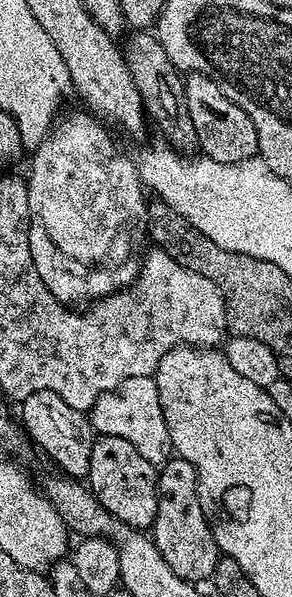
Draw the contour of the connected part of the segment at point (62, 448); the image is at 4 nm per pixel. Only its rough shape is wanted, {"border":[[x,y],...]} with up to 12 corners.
{"border":[[53,391],[21,402],[31,437],[72,479],[86,478],[96,432]]}

